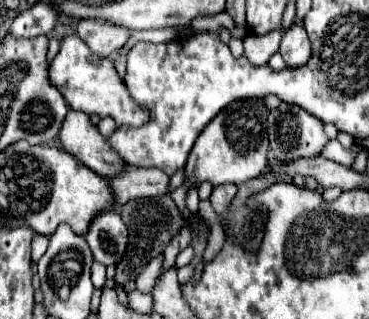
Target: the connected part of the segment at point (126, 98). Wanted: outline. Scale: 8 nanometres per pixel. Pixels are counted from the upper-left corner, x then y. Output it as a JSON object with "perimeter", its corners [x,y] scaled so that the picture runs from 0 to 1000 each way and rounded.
{"perimeter":[[[206,103],[168,129],[157,172],[136,197],[136,254],[157,273],[157,285],[173,298],[179,323],[201,348],[222,348],[255,373],[304,367],[320,398],[379,398],[407,379],[407,348],[396,335],[369,329],[369,317],[352,304],[336,248],[309,216],[304,185],[244,166],[238,141]]]}

